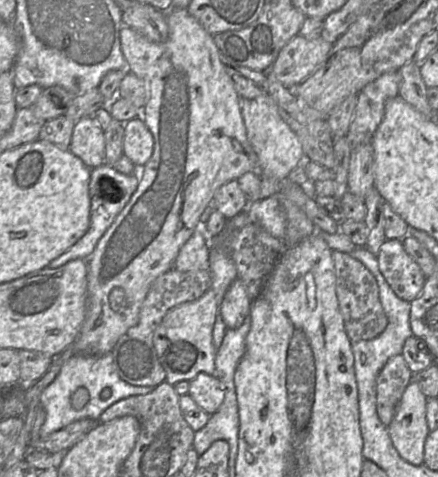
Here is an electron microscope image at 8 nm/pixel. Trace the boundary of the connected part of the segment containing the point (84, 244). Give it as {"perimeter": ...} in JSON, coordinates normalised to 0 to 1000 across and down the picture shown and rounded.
{"perimeter":[[[240,342],[217,354],[210,354],[203,382],[205,474],[201,484],[160,522],[155,522],[126,545],[116,547],[110,556],[110,562],[128,564],[155,551],[158,547],[174,543],[199,545],[219,520],[226,503],[258,470],[265,455],[292,428],[301,409],[313,398],[317,382],[320,379],[311,367],[279,365],[258,348],[244,346]]]}

